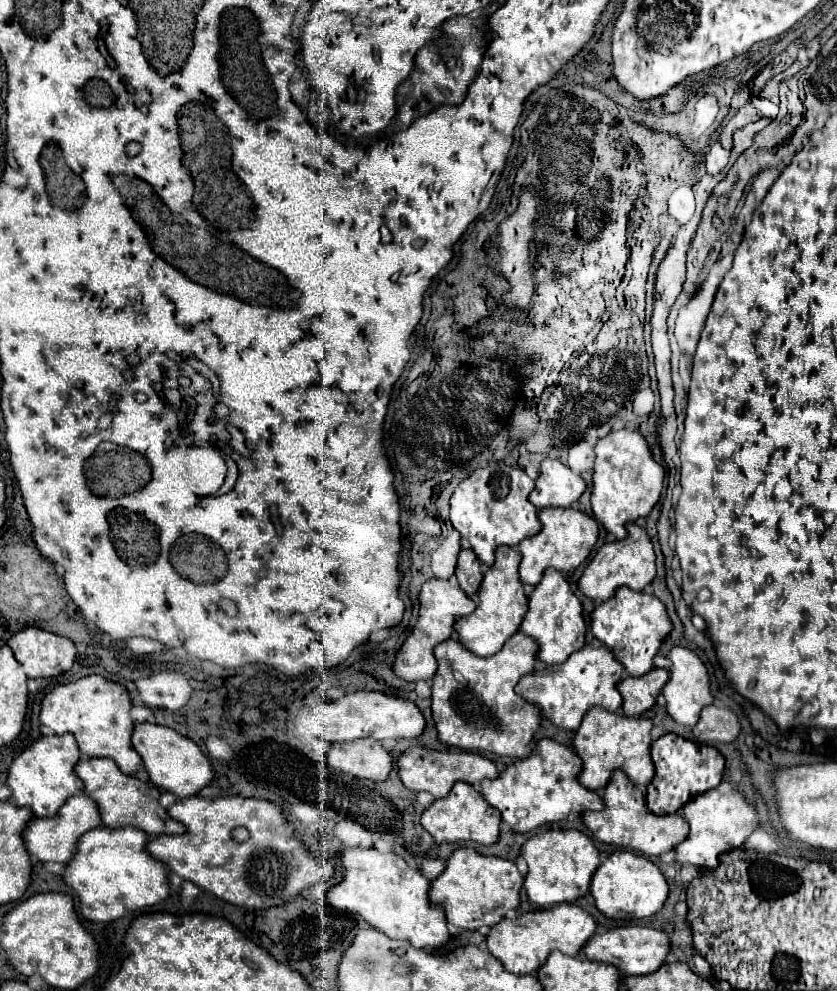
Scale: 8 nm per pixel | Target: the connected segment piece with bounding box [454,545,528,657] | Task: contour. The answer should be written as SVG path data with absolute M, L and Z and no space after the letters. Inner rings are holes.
M500 545L496 549L496 561L484 573L482 585L476 593L476 599L478 599L476 609L462 619L458 617L454 623L454 631L458 633L460 643L464 647L468 647L474 655L480 655L480 657L494 655L502 647L502 643L518 631L518 627L524 619L524 613L528 609L528 601L524 595L522 581L518 577L518 563L520 563L520 551L516 547Z

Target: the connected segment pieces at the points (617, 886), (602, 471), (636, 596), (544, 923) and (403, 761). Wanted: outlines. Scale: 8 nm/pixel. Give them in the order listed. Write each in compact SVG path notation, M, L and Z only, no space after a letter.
M616 851L596 869L590 881L590 893L596 901L596 909L610 919L644 919L664 905L668 885L660 869L648 857L632 851Z
M612 431L596 443L596 463L592 475L592 511L594 517L604 525L616 539L626 537L624 525L646 517L658 503L664 487L664 469L652 459L652 453L638 431Z
M618 587L618 591L610 599L602 601L592 611L590 627L594 637L600 639L614 653L614 657L626 669L626 673L638 677L652 669L652 657L658 653L662 639L670 633L672 623L660 599L642 591Z
M572 903L554 905L548 909L528 911L522 915L506 915L500 923L492 925L486 935L488 951L504 965L506 971L514 975L534 973L552 951L562 951L564 955L578 955L582 945L594 935L594 919Z
M414 745L408 747L408 751L404 751L398 757L398 777L404 783L404 787L408 787L410 791L428 791L434 797L442 797L448 795L454 781L466 781L470 785L478 785L482 779L496 779L498 769L488 757L482 757L480 753L470 753L470 751L450 753L450 751L434 751L428 747Z

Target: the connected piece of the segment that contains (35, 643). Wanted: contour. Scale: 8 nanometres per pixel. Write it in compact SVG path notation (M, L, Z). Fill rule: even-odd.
M38 627L18 631L8 645L28 677L56 677L76 661L76 647L70 639Z

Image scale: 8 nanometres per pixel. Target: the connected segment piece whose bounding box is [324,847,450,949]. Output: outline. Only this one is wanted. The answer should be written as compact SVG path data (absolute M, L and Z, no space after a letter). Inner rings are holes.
M344 847L340 851L340 863L344 877L324 895L332 909L348 913L350 907L350 913L360 915L374 929L382 931L390 939L408 939L414 947L438 949L448 941L450 933L446 929L444 911L430 907L426 897L430 881L424 879L418 869L406 865L402 857L396 853L382 853L374 847Z

